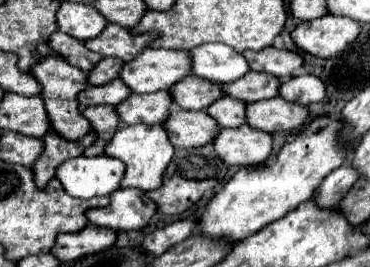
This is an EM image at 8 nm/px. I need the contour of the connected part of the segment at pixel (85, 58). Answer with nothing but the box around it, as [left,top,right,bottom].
[49,32,101,72]

